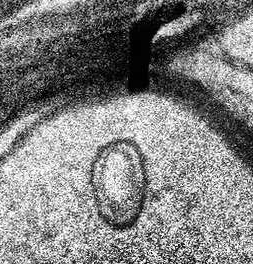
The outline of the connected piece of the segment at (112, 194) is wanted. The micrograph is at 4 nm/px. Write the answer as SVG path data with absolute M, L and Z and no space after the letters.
M115 140L103 146L98 156L93 159L91 172L89 172L89 186L93 190L95 208L103 216L105 224L113 226L111 230L115 234L119 228L123 230L131 220L135 220L143 210L141 206L147 200L147 182L149 182L149 172L145 166L147 162L143 154L129 140Z

